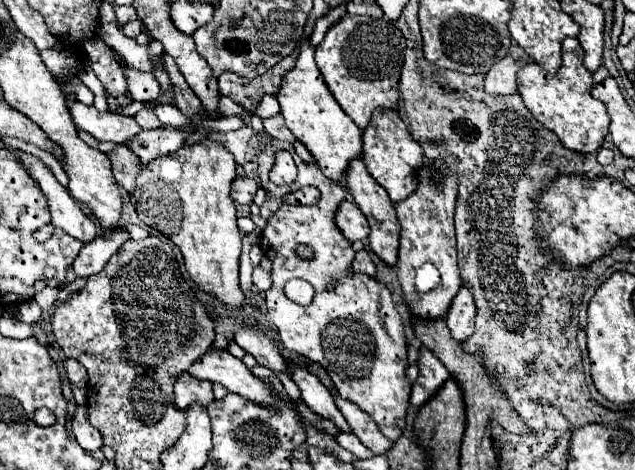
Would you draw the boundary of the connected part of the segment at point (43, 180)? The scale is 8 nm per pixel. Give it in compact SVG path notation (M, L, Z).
M22 152L22 156L18 156L18 160L28 168L28 172L36 178L42 192L46 194L50 214L52 214L52 224L62 228L66 234L78 238L84 244L94 240L98 236L98 228L82 212L82 208L68 194L68 190L54 178L54 174L46 168L46 164L28 152Z

